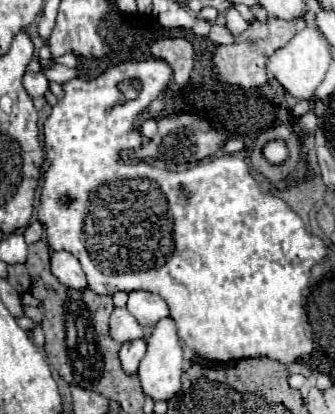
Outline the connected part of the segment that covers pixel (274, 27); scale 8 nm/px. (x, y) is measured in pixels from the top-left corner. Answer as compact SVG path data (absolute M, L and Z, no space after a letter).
M269 18L267 24L255 20L249 24L249 28L237 36L237 42L233 46L217 46L215 54L213 54L213 64L219 72L219 80L227 82L227 84L241 84L245 88L251 86L263 86L267 82L267 74L265 74L265 62L267 56L271 56L275 50L283 48L293 34L297 32L295 22L285 22L279 18Z

